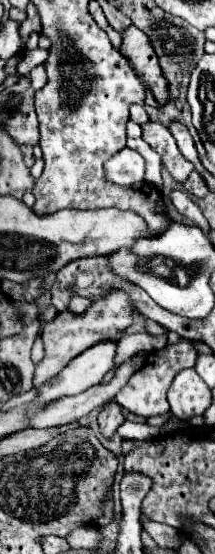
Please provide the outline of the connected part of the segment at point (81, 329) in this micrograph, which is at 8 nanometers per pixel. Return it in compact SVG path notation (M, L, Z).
M112 289L106 297L92 301L92 305L84 313L72 313L72 311L58 313L58 317L54 317L52 323L46 323L42 329L46 357L36 365L34 387L48 381L48 377L54 377L56 373L60 373L74 357L78 357L82 351L90 349L90 347L94 347L96 343L118 341L120 333L124 333L134 323L132 313L134 313L134 305L132 305L130 297L120 289Z

